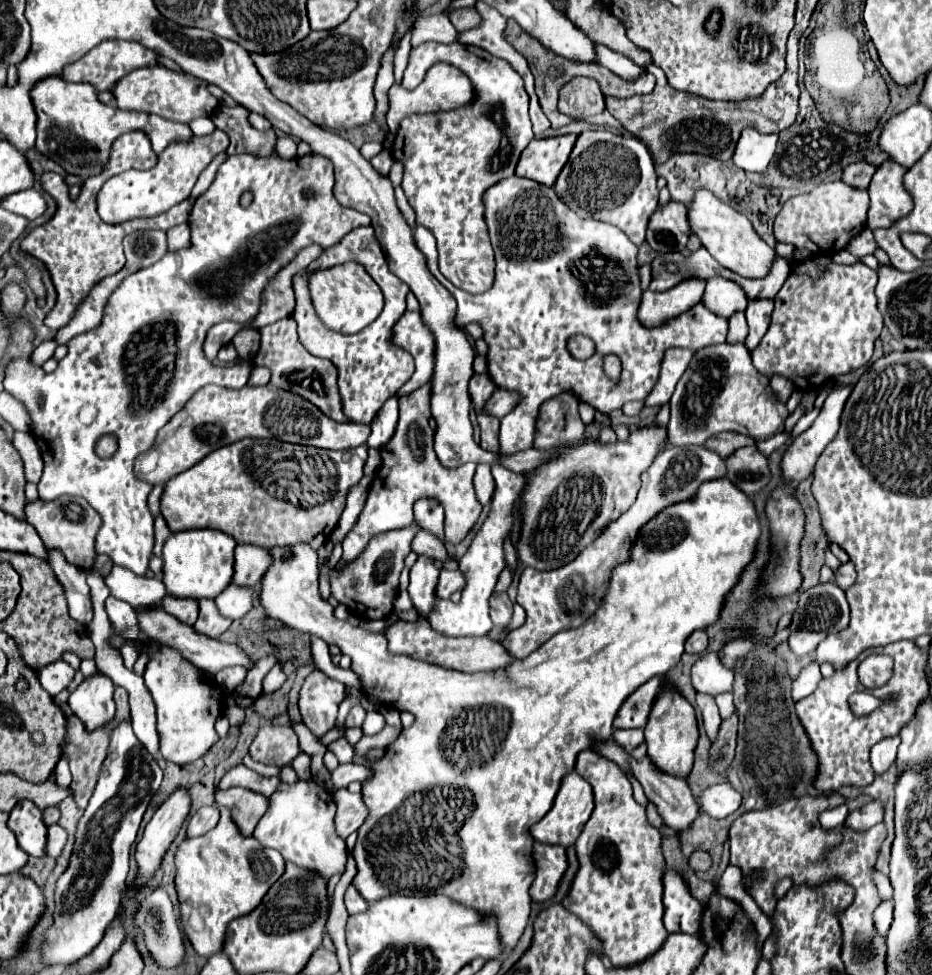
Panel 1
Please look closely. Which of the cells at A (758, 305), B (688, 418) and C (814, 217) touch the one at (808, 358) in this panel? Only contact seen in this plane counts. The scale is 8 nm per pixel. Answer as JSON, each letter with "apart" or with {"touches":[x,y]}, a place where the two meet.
{"A":{"touches":[767,328]},"B":{"touches":[755,368]},"C":{"touches":[822,254]}}

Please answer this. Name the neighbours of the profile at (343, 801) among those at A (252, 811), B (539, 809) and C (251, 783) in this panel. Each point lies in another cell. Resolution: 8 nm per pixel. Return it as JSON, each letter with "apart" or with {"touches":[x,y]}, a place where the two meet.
{"A":"apart","B":{"touches":[367,814]},"C":"apart"}

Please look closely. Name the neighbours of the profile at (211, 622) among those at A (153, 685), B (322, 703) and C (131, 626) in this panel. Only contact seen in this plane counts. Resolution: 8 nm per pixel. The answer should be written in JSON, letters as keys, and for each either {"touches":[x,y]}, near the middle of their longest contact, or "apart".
{"A":"apart","B":"apart","C":"apart"}

